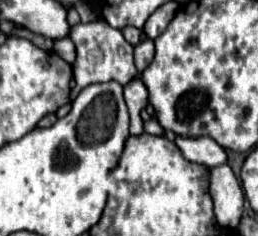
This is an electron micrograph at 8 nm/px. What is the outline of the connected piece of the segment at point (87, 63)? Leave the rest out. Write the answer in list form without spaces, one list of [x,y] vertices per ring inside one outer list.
[[[95,20],[87,24],[81,22],[71,28],[69,38],[77,48],[77,60],[73,66],[76,85],[71,90],[71,101],[74,101],[79,92],[89,84],[117,80],[121,86],[125,86],[129,80],[133,80],[139,74],[133,64],[133,46],[123,38],[119,30],[107,26],[105,20]]]

